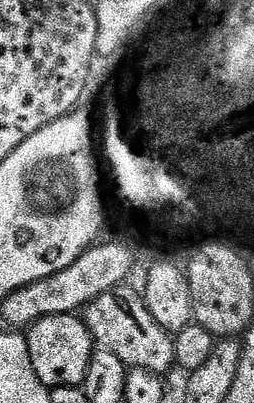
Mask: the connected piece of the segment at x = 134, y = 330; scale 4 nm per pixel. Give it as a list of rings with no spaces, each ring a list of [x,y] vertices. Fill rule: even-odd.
[[[111,292],[94,298],[84,308],[84,321],[90,337],[101,349],[120,356],[128,367],[146,370],[149,374],[166,376],[170,369],[175,369],[174,338],[148,312],[145,301],[134,294]]]

